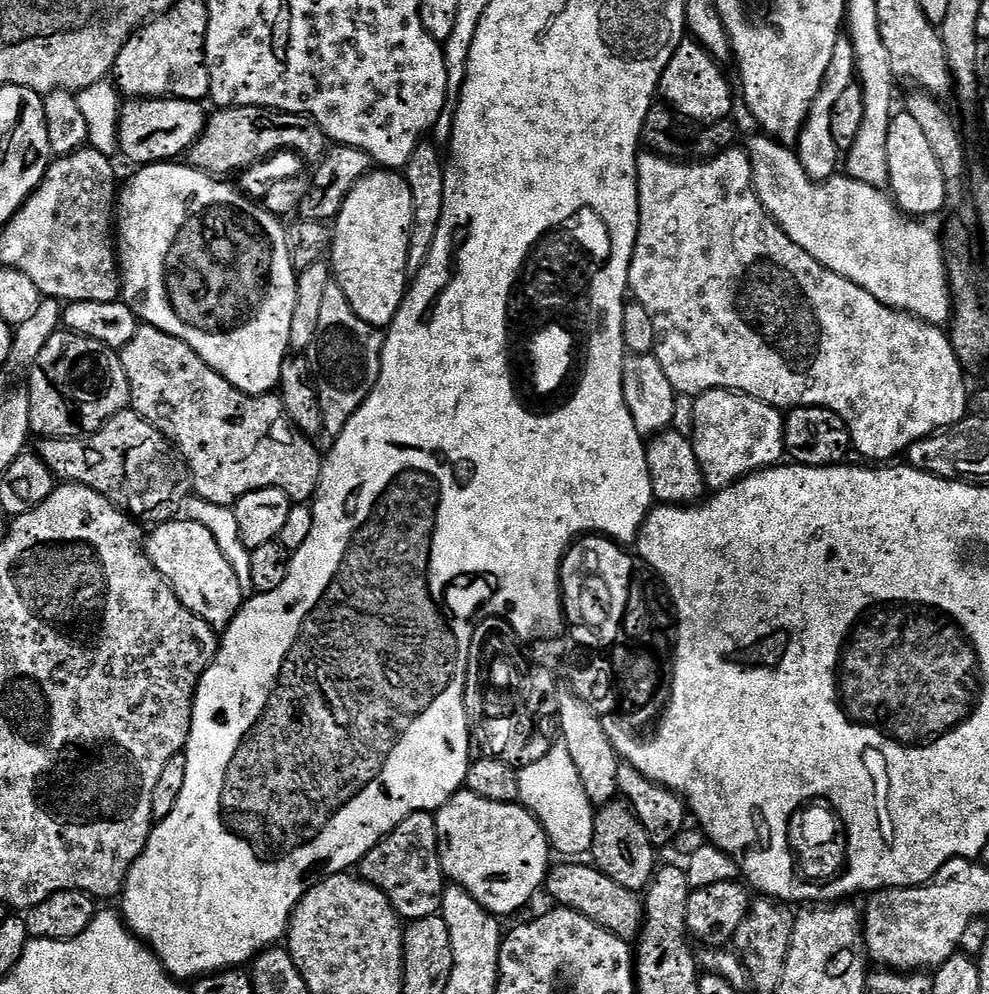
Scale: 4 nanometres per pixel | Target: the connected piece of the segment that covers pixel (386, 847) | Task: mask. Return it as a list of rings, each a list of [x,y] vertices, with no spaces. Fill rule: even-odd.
[[[415,819],[403,820],[391,832],[383,837],[372,848],[368,849],[358,861],[358,876],[386,897],[388,905],[401,921],[411,922],[428,920],[435,917],[442,895],[436,889],[436,880],[428,869],[428,856],[424,853],[424,840],[420,837],[420,828]]]

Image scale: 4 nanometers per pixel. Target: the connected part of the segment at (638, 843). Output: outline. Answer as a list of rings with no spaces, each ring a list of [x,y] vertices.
[[[609,802],[597,812],[600,813],[593,818],[592,824],[590,820],[591,863],[602,874],[606,874],[606,878],[616,882],[620,888],[643,889],[658,864],[658,861],[652,857],[653,841],[623,803]]]

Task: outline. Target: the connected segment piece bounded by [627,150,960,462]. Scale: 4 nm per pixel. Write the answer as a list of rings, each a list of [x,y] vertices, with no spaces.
[[[725,150],[719,156],[714,156],[699,162],[677,162],[675,160],[666,160],[662,156],[655,154],[644,154],[640,161],[634,164],[634,211],[636,213],[636,243],[633,244],[628,264],[628,288],[632,291],[631,299],[639,304],[647,313],[648,323],[651,327],[654,337],[654,359],[656,365],[662,370],[662,374],[666,376],[670,382],[673,392],[683,394],[685,392],[688,398],[695,398],[701,392],[709,392],[715,388],[727,388],[730,392],[741,392],[744,396],[752,396],[755,400],[761,400],[763,404],[767,404],[776,410],[787,410],[790,408],[829,408],[835,414],[848,433],[848,439],[851,447],[856,448],[856,452],[860,456],[865,456],[868,462],[888,462],[891,456],[903,453],[915,440],[921,440],[924,436],[930,435],[932,432],[938,431],[939,428],[945,428],[947,424],[953,423],[957,419],[956,413],[956,396],[952,391],[956,388],[960,376],[956,373],[957,363],[954,353],[951,349],[951,341],[947,335],[944,336],[939,327],[929,326],[915,317],[909,316],[903,312],[895,312],[892,308],[887,308],[882,302],[878,302],[866,290],[862,290],[854,282],[850,282],[846,278],[842,278],[838,274],[834,274],[829,268],[824,268],[817,260],[812,260],[810,254],[803,252],[796,244],[789,244],[787,239],[769,221],[766,219],[765,213],[761,206],[757,203],[753,193],[746,187],[745,177],[750,172],[750,160],[747,155],[744,156],[740,152],[732,152],[733,150]]]

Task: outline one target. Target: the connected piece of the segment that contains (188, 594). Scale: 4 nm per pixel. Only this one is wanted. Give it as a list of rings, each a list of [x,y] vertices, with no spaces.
[[[187,518],[160,524],[149,534],[144,548],[147,563],[154,572],[156,567],[155,575],[172,587],[172,592],[176,595],[177,602],[185,608],[185,613],[193,612],[206,623],[220,624],[219,626],[227,625],[236,615],[242,603],[240,586],[231,572],[227,557],[202,525]]]

